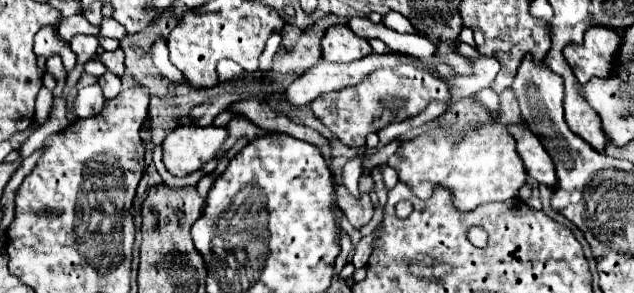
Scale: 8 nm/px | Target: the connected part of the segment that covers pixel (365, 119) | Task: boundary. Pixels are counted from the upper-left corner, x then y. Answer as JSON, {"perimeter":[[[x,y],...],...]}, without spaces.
{"perimeter":[[[397,64],[396,67],[382,68],[365,77],[357,86],[321,94],[309,106],[315,118],[319,118],[345,146],[359,148],[365,146],[365,136],[369,132],[379,132],[393,122],[403,122],[419,116],[431,102],[449,102],[451,94],[441,78],[427,72],[419,72],[411,64]]]}

